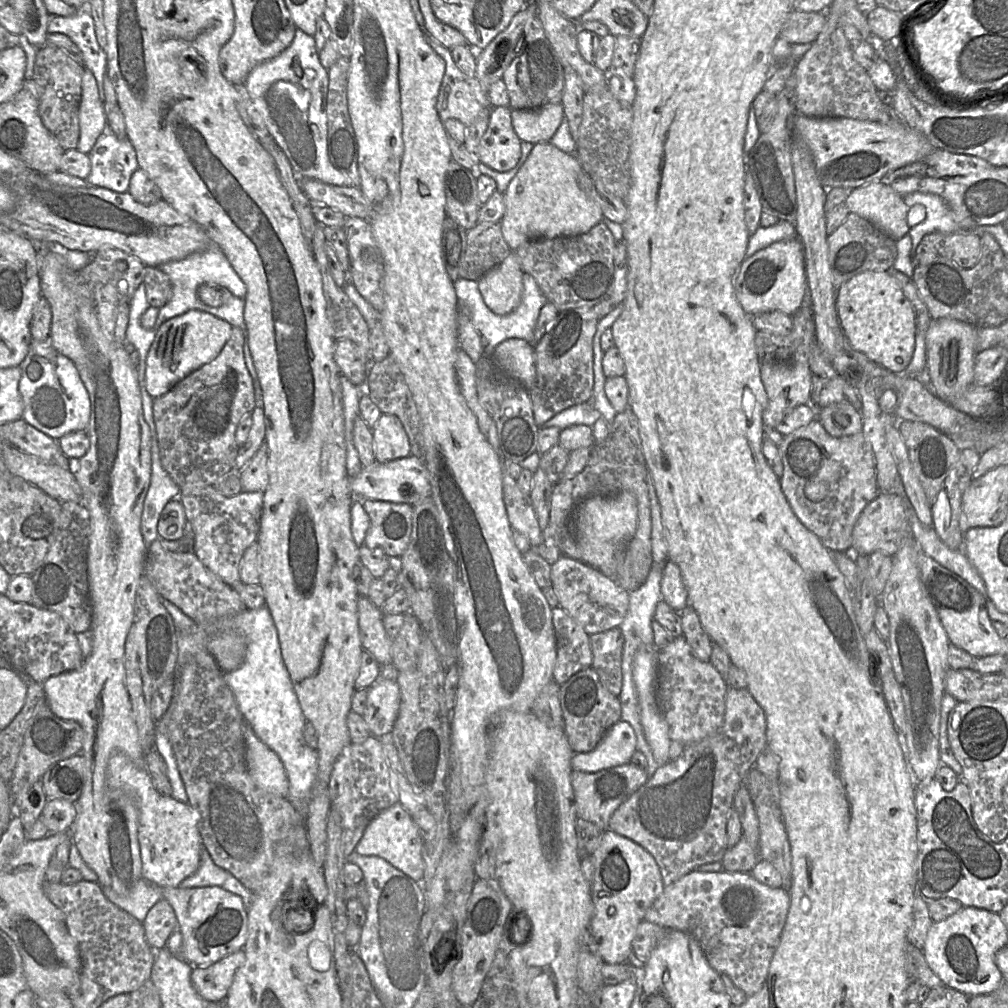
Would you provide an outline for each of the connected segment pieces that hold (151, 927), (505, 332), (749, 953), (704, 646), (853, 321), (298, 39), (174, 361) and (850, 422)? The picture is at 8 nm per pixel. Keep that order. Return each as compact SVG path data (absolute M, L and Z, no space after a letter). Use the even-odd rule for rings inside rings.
M165 899L157 901L143 921L145 939L155 951L163 948L170 936L178 929L175 912Z
M523 273L521 302L513 312L507 315L497 315L486 306L477 281L458 278L454 282L454 289L458 307L458 345L474 363L478 362L481 357L490 357L494 349L507 339L518 338L532 342L540 310L547 300L530 274ZM482 337L488 341L485 348L482 346Z
M692 871L664 885L662 893L647 910L644 921L677 929L693 937L701 946L710 966L719 974L728 975L739 989L750 996L766 985L769 966L779 944L790 903L788 890L764 885L749 872Z
M687 605L681 612L683 635L696 658L709 662L713 641L701 625L696 611Z
M864 271L836 291L836 308L851 347L894 373L904 373L915 350L916 317L912 304L888 271Z
M300 29L283 52L256 66L245 81L253 107L286 155L295 176L347 186L347 177L331 164L327 153L328 84L328 70L319 61L314 36Z
M190 310L161 324L146 359L145 384L155 399L172 389L179 381L215 359L230 338L232 325L212 314Z
M847 402L831 404L816 410L816 418L833 437L850 436L862 432L861 413Z

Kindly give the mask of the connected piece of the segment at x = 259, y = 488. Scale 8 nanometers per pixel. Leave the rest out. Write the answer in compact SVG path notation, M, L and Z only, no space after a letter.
M265 442L239 472L242 492L263 492L269 483L268 447Z

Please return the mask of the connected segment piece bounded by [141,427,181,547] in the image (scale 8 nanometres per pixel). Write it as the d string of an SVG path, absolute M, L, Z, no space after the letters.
M156 427L151 433L151 478L141 514L141 532L146 546L159 538L157 525L165 505L179 497L180 487L164 470L160 460Z

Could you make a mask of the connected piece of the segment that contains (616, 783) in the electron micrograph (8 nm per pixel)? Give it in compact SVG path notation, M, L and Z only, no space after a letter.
M624 764L596 773L572 771L571 785L574 792L577 818L592 822L601 830L607 830L609 820L616 809L647 780L646 770L631 764Z

